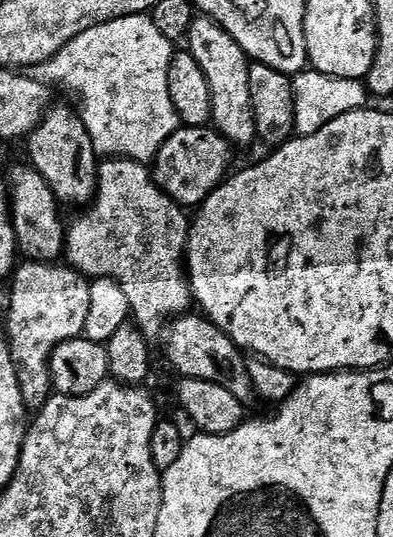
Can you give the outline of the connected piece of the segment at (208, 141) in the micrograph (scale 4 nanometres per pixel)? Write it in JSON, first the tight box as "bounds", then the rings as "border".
{"bounds":[152,127,231,210],"border":[[[179,127],[169,140],[164,141],[158,155],[154,157],[152,179],[163,195],[170,197],[175,205],[187,204],[191,210],[197,209],[227,179],[231,171],[229,147],[231,145],[209,127]]]}

